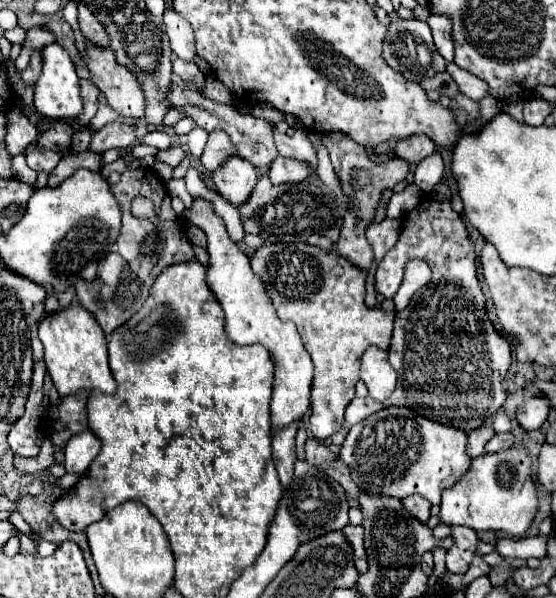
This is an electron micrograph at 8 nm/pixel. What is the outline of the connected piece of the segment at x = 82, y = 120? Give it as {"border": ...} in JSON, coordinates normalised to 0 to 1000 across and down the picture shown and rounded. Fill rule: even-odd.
{"border":[[[144,134],[144,157],[147,157],[147,167],[151,167],[151,184],[140,197],[133,197],[140,207],[147,211],[158,211],[162,201],[169,197],[173,184],[176,184],[176,161],[180,161],[180,151],[158,137],[158,134]]]}

